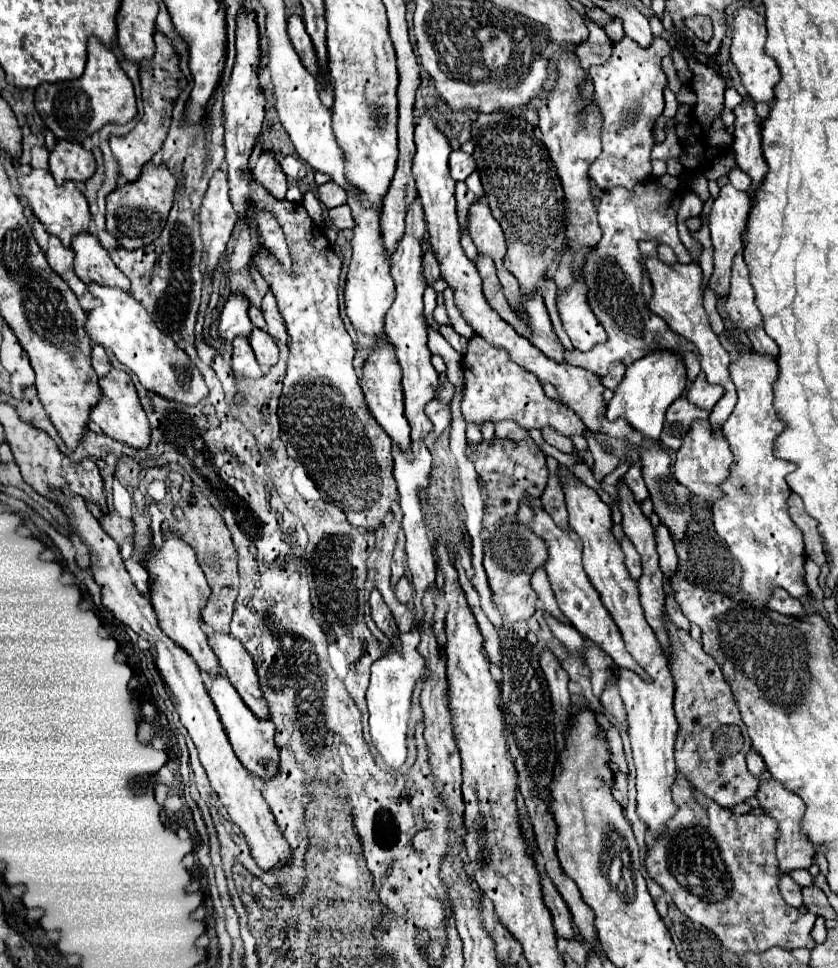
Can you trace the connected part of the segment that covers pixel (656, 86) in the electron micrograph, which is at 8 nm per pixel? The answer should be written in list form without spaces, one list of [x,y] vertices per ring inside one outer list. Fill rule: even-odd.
[[[624,37],[614,43],[614,53],[604,65],[588,69],[594,81],[594,101],[602,109],[602,153],[590,165],[590,179],[604,191],[612,187],[632,189],[652,175],[652,125],[664,109],[662,93],[668,77],[662,71],[662,59],[666,55],[670,55],[670,47],[662,37],[656,37],[652,47],[640,47],[630,37]]]

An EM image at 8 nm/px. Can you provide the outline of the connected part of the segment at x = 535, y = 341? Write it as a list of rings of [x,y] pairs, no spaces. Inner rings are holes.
[[[532,295],[532,299],[524,297],[524,315],[528,317],[528,329],[530,329],[530,343],[540,349],[546,357],[564,363],[564,347],[560,343],[560,339],[556,337],[554,329],[552,329],[552,321],[548,317],[546,305],[544,305],[544,297],[542,295]]]

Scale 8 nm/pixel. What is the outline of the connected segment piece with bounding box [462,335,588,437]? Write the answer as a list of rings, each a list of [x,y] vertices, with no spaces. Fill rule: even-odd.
[[[474,335],[470,339],[466,355],[462,357],[462,367],[466,377],[462,413],[466,421],[476,421],[478,425],[482,425],[488,419],[494,423],[502,419],[514,419],[526,431],[552,427],[566,437],[572,435],[586,437],[588,429],[582,423],[582,419],[568,405],[546,397],[538,379],[534,375],[528,375],[528,371],[524,371],[514,361],[510,361],[504,349],[496,349],[490,343],[486,343],[482,337]]]

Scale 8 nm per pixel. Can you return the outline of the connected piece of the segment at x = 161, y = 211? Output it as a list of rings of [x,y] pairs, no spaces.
[[[148,161],[144,165],[142,175],[136,181],[114,189],[106,197],[106,203],[108,203],[106,227],[116,237],[118,245],[122,245],[126,249],[138,249],[138,247],[144,247],[144,245],[152,243],[154,239],[158,239],[164,229],[168,211],[172,209],[174,193],[176,193],[174,175],[168,171],[168,167],[154,165],[152,161]]]

